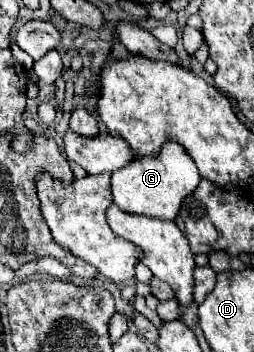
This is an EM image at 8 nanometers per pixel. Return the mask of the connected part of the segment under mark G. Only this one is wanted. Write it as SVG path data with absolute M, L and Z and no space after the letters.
M168 140L158 154L134 158L128 166L112 172L112 196L118 208L124 212L174 220L182 200L198 186L198 182L200 176L190 154L176 144L176 140Z

